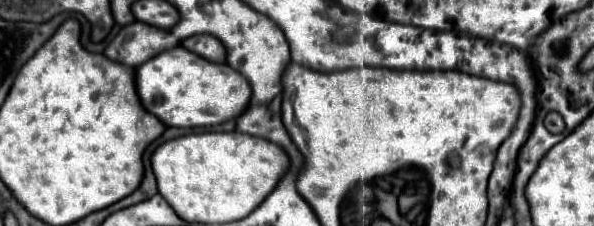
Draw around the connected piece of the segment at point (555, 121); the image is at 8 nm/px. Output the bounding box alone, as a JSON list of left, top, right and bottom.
[543,111,563,133]

